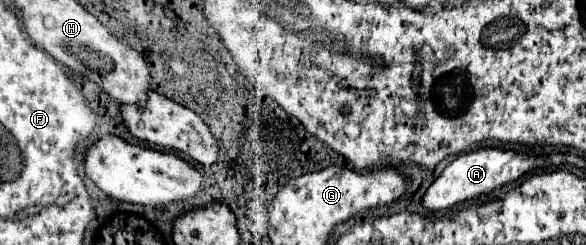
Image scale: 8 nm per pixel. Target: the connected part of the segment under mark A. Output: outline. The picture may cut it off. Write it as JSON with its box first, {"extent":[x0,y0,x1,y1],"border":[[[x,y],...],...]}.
{"extent":[422,147,536,211],"border":[[[486,147],[476,149],[470,153],[458,155],[452,163],[444,167],[440,177],[430,185],[430,189],[424,195],[422,205],[426,209],[438,211],[438,209],[452,209],[454,205],[460,205],[472,197],[488,195],[494,189],[500,189],[506,183],[516,181],[520,175],[528,173],[536,165],[536,157],[512,151],[512,149],[500,149],[500,147]]]}

